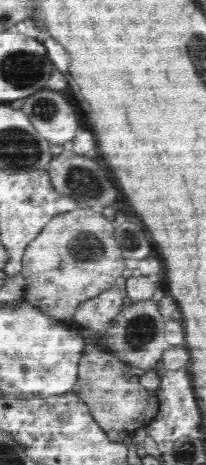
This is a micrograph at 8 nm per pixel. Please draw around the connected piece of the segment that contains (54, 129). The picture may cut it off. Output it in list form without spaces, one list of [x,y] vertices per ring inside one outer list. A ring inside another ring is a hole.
[[[48,90],[39,91],[38,97],[41,99],[51,99],[51,102],[55,104],[56,109],[53,107],[53,113],[48,117],[48,111],[45,114],[45,110],[43,110],[42,113],[39,110],[40,99],[37,100],[36,106],[32,106],[34,109],[31,110],[28,117],[36,131],[44,139],[47,139],[49,143],[59,146],[74,139],[78,121],[68,100],[63,98],[59,93],[49,92]],[[35,109],[37,114],[39,110],[39,115],[35,114]]]

